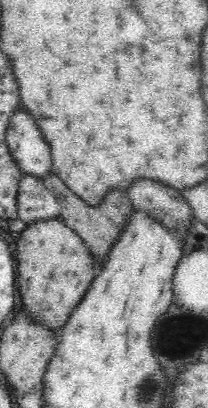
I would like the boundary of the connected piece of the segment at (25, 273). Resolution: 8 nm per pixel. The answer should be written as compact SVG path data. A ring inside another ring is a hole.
M60 216L38 218L16 235L18 281L17 290L24 309L39 313L40 321L60 332L61 326L85 295L97 271L91 250Z

